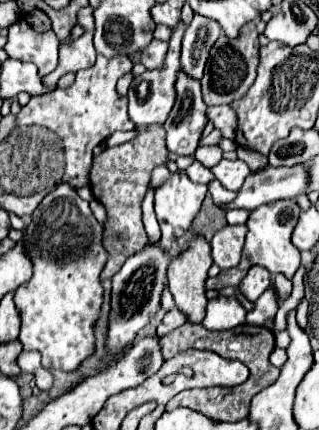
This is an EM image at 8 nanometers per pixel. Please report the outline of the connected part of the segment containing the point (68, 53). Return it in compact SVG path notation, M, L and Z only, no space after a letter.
M85 32L81 38L77 40L63 40L61 42L61 52L59 52L59 66L55 72L43 76L43 86L47 88L47 92L57 88L57 80L67 74L67 72L77 72L83 68L89 68L95 64L97 52L93 46L93 34Z

